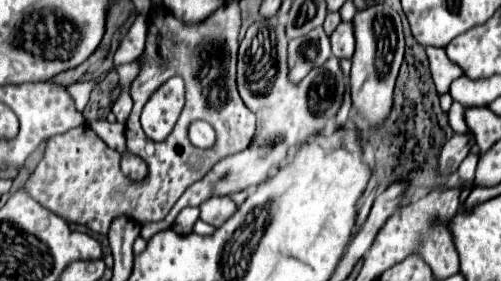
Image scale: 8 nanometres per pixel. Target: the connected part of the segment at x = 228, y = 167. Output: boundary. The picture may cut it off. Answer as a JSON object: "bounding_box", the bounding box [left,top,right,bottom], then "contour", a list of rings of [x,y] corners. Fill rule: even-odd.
{"bounding_box":[141,18,345,240],"contour":[[[275,18],[265,22],[255,22],[249,26],[245,40],[239,42],[237,52],[237,90],[245,102],[245,106],[257,116],[257,132],[255,140],[249,144],[245,152],[231,154],[227,160],[217,162],[207,176],[191,184],[185,194],[177,200],[177,204],[171,208],[167,218],[155,222],[155,224],[143,224],[141,236],[149,240],[153,234],[167,230],[173,226],[177,214],[187,206],[201,206],[211,196],[231,196],[235,192],[241,192],[253,184],[259,184],[271,170],[271,158],[285,158],[287,150],[297,150],[299,146],[307,144],[313,136],[321,134],[321,130],[327,126],[329,118],[337,114],[343,94],[345,94],[345,82],[343,72],[339,68],[339,60],[331,56],[321,68],[315,68],[315,72],[309,72],[303,82],[299,84],[287,84],[287,70],[285,70],[285,52],[287,52],[287,38],[283,28],[277,28]],[[273,52],[271,58],[271,72],[261,76],[261,54]]]}

